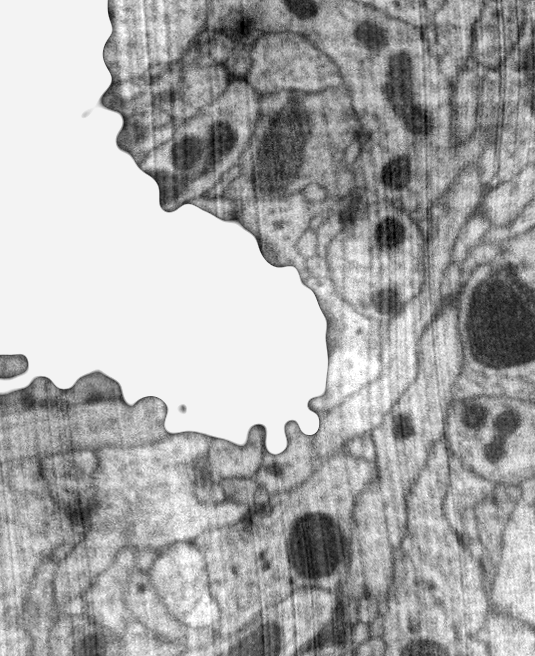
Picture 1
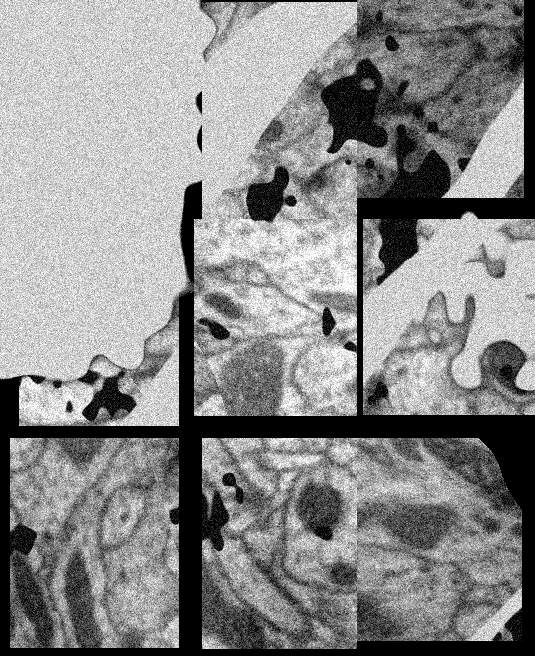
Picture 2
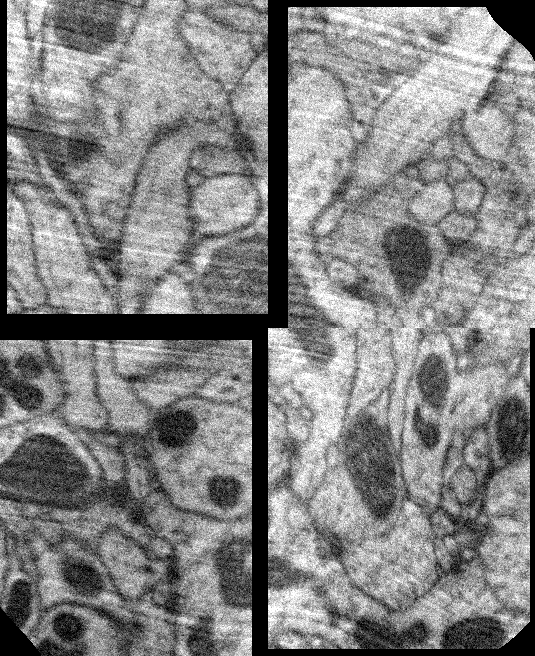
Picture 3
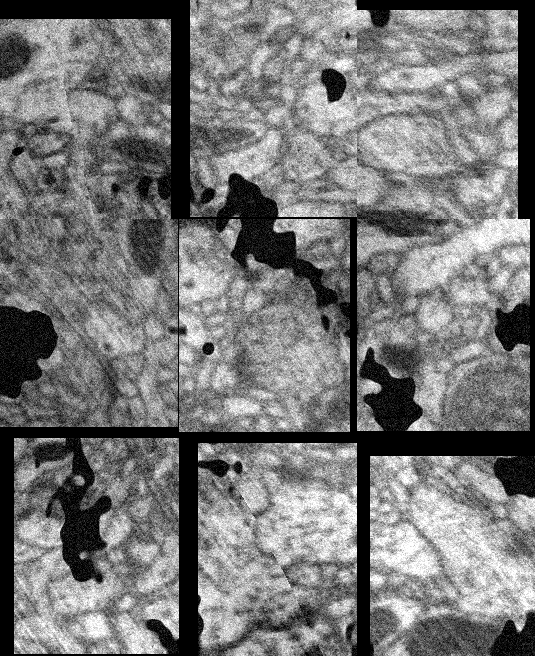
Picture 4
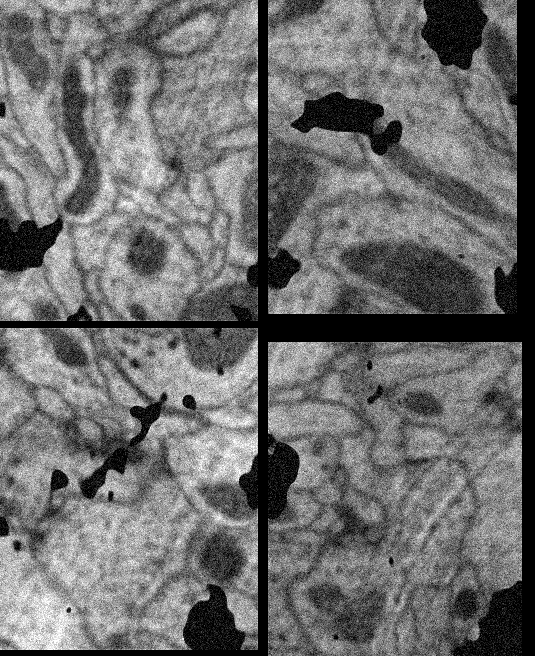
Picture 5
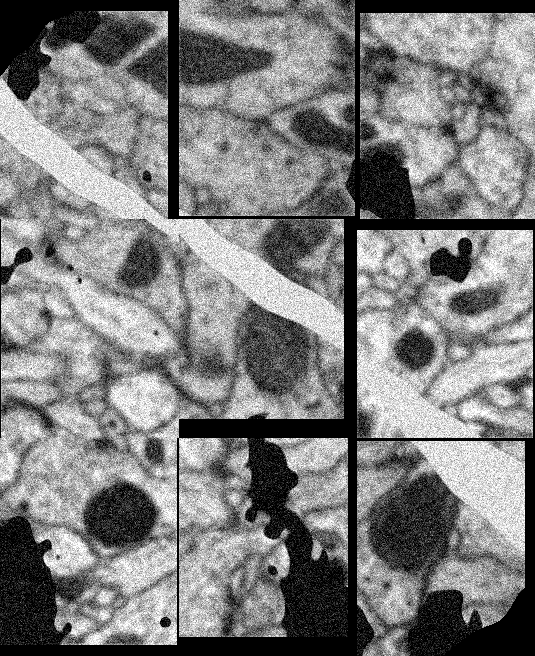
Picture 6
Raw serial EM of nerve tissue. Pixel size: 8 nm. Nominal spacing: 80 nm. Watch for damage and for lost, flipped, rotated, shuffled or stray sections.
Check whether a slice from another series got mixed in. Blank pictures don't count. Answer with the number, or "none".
4

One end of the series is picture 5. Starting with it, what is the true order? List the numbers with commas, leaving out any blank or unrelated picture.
5, 2, 6, 1, 3

